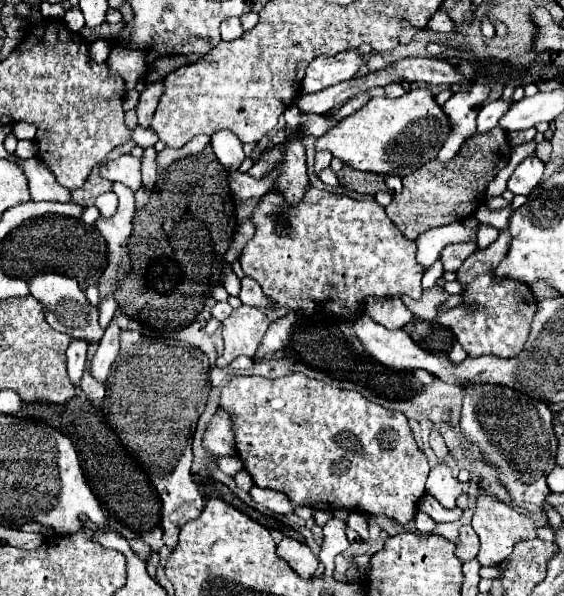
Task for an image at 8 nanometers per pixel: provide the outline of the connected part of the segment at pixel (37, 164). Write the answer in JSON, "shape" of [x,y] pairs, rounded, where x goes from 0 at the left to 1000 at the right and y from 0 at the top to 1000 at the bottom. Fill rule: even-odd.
{"shape":[[[46,267],[46,270],[28,270],[28,273],[35,273],[39,287],[46,290],[53,304],[57,337],[106,337],[106,341],[124,337],[121,317],[103,310],[103,304],[89,290],[89,284],[78,277],[78,270]]]}

